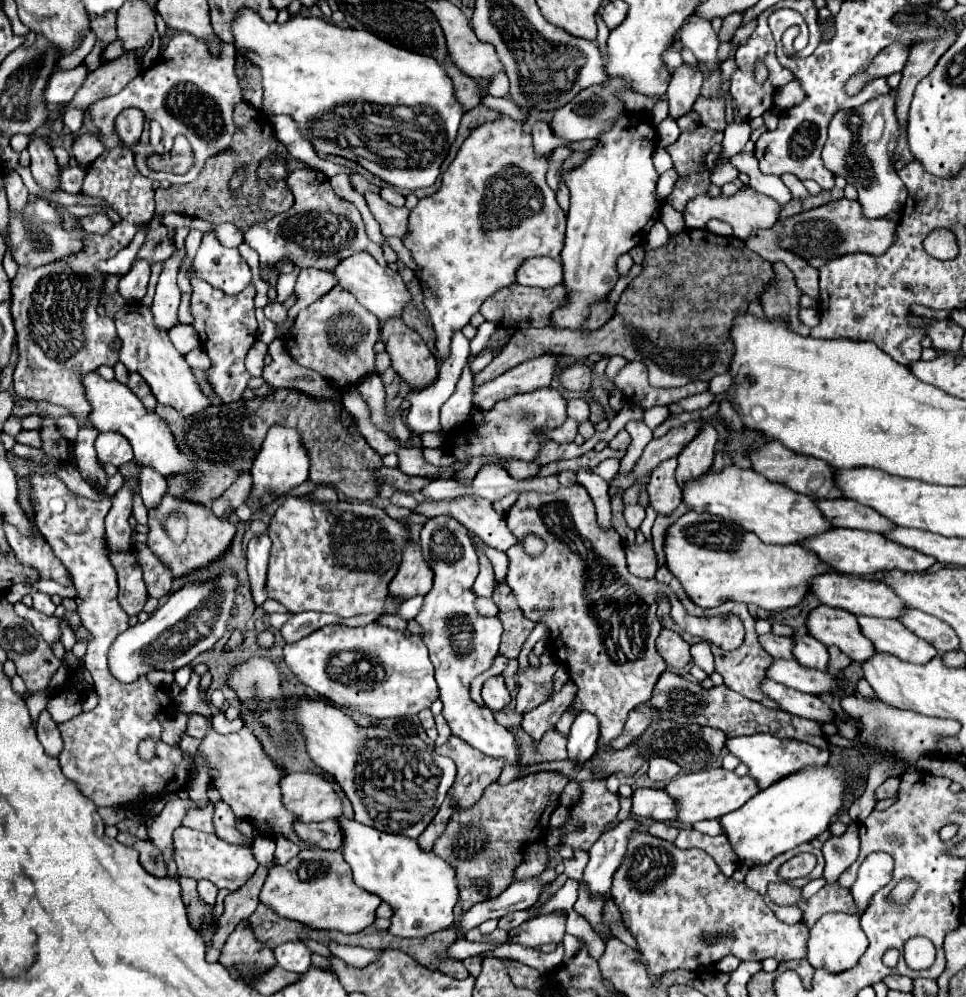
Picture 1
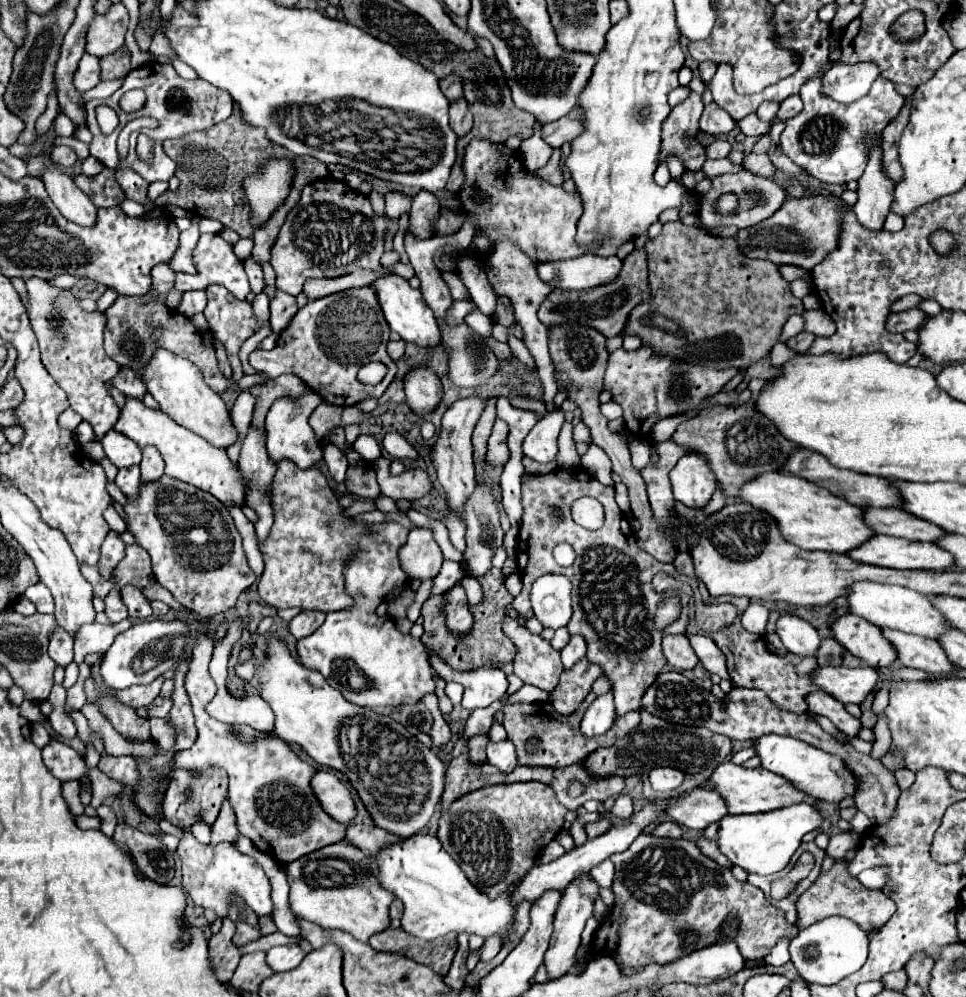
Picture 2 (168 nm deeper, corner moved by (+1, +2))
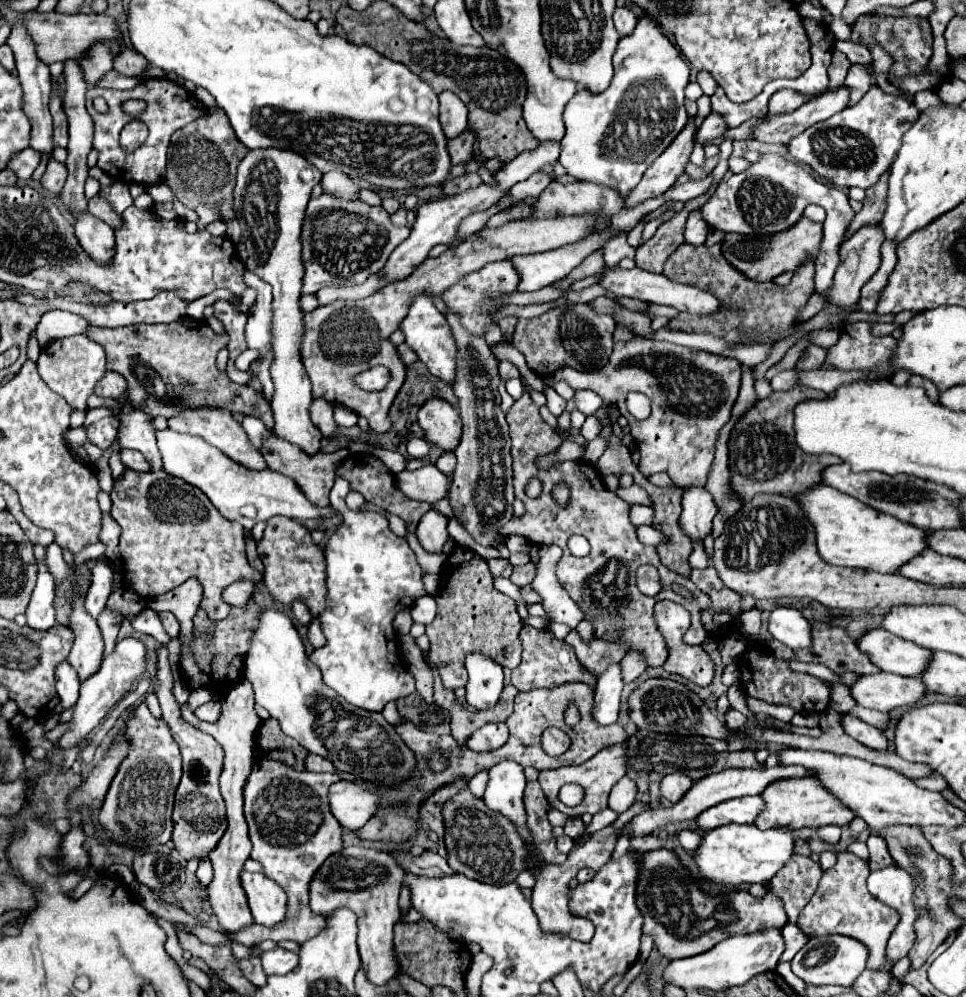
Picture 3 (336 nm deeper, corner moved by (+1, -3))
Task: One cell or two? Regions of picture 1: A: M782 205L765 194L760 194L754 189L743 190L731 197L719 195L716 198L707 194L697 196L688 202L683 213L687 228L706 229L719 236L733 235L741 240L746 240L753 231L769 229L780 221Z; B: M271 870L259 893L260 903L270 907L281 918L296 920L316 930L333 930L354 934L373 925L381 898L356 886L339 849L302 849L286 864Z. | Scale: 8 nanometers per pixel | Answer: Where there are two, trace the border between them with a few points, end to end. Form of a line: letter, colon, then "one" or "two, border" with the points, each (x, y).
A: two, border (706, 228), (705, 225), (712, 218), (716, 218), (725, 221), (730, 226), (732, 234)
B: one

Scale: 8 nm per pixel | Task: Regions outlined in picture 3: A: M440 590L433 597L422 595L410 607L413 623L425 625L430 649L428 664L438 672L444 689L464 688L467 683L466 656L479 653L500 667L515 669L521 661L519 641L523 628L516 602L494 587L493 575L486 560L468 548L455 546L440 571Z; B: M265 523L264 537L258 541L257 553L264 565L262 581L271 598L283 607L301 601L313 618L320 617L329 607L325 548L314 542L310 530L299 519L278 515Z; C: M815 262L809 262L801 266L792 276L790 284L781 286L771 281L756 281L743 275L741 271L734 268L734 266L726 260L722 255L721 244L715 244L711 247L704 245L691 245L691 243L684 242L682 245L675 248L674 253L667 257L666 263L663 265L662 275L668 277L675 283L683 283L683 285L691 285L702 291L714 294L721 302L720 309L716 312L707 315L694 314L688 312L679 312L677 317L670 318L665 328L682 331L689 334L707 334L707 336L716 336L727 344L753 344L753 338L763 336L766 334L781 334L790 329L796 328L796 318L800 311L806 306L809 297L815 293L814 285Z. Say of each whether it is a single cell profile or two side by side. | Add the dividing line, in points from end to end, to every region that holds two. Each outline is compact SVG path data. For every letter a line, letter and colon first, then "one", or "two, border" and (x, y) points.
A: two, border (435, 597), (436, 612), (434, 617), (425, 626)
B: one
C: one

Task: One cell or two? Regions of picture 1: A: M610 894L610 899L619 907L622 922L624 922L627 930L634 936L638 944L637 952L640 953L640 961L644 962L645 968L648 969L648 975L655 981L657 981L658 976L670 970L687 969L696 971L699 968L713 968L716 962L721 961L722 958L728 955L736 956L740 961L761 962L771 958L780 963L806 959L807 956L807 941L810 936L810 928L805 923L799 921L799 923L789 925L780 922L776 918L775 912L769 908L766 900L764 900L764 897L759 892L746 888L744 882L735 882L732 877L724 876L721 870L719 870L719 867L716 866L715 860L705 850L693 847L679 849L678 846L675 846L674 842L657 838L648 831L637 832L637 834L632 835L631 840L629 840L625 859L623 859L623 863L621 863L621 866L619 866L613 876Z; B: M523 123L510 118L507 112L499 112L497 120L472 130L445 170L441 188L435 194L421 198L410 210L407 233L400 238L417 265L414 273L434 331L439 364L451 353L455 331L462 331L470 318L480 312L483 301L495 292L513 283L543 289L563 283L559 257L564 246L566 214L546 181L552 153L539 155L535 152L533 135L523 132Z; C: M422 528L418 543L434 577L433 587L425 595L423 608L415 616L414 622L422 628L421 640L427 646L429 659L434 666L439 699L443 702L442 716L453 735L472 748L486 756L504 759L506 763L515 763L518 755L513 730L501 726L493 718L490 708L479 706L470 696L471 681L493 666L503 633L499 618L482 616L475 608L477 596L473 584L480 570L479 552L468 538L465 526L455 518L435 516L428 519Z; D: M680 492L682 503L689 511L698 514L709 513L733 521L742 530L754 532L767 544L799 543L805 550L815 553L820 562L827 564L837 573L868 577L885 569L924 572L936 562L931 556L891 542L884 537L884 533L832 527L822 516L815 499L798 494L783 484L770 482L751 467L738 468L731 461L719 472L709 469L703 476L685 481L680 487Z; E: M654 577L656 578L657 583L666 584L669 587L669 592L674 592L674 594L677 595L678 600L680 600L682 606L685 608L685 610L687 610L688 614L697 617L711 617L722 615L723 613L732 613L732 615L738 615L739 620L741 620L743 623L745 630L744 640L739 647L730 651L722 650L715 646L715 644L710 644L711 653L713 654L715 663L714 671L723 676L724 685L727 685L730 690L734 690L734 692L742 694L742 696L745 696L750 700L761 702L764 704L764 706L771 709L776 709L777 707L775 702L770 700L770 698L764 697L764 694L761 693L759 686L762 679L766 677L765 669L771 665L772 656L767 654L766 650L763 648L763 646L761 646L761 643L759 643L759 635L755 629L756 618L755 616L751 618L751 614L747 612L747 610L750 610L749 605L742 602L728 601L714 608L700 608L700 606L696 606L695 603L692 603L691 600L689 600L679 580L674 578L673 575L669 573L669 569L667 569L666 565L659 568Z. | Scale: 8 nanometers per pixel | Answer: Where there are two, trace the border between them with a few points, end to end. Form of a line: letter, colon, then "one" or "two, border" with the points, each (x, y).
A: one
B: two, border (558, 260), (546, 255), (527, 257), (515, 270), (515, 282)
C: one
D: two, border (831, 527), (814, 534), (797, 542)
E: one

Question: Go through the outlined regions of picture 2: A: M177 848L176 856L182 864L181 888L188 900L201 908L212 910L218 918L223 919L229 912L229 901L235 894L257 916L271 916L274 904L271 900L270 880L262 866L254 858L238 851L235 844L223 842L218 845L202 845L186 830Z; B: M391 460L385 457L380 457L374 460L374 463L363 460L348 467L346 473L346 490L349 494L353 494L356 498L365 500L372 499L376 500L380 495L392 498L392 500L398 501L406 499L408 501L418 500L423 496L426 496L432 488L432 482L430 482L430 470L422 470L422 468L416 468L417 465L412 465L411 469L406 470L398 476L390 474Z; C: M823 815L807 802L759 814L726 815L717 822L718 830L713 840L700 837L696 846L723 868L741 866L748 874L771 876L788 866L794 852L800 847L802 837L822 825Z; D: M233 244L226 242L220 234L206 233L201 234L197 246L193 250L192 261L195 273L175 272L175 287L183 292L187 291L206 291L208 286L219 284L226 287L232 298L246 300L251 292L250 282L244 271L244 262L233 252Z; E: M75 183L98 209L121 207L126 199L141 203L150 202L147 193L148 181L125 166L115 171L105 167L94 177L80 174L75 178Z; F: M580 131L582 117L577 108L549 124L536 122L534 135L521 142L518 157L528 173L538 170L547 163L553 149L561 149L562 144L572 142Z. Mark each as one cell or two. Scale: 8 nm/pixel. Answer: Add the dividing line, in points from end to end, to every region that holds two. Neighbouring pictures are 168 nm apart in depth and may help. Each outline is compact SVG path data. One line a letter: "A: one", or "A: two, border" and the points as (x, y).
A: one
B: two, border (373, 463), (372, 466), (380, 494)
C: two, border (715, 839), (717, 848), (733, 865)
D: one
E: two, border (115, 171), (116, 180), (126, 198)
F: two, border (542, 125), (540, 129), (541, 138), (552, 149)

